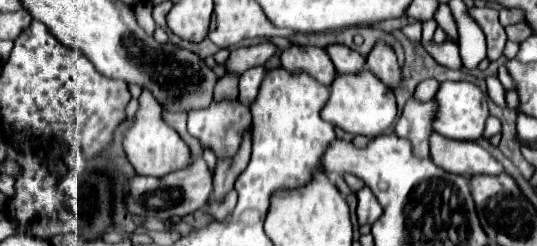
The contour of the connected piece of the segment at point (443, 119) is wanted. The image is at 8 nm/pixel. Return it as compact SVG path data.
M442 82L436 96L436 120L432 130L454 140L478 140L484 132L484 122L488 118L488 102L482 90L470 82Z

